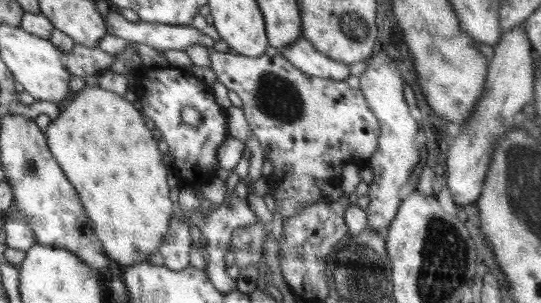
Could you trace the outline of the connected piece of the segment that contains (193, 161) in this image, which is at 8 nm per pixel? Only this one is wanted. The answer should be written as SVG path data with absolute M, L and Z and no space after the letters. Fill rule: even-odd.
M169 67L153 69L141 76L134 91L142 104L140 111L143 117L153 122L152 128L160 130L162 138L168 144L170 155L174 156L172 168L179 186L193 191L216 179L216 172L220 168L217 151L230 135L225 111L216 103L212 89L186 70ZM184 107L195 107L200 113L202 122L198 126L188 126L182 122Z

